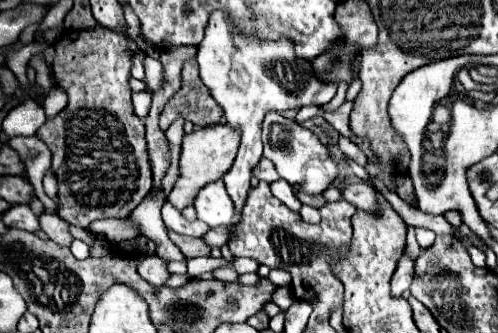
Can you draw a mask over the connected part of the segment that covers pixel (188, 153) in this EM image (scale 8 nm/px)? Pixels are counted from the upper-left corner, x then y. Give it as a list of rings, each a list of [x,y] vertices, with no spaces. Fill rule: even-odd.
[[[215,124],[205,126],[201,130],[195,130],[191,134],[185,134],[183,138],[183,150],[181,150],[181,176],[173,188],[173,206],[183,210],[185,206],[193,204],[197,192],[203,188],[203,184],[215,182],[231,168],[239,148],[239,132],[231,128],[229,124]]]

